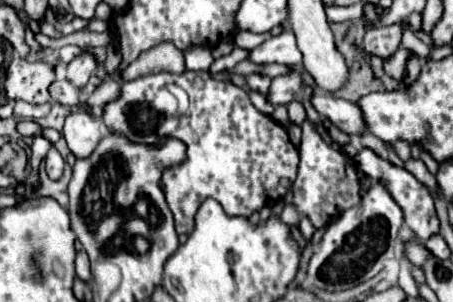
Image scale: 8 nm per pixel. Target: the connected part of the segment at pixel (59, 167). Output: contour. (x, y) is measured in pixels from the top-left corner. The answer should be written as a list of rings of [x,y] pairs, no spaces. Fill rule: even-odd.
[[[51,147],[51,151],[47,153],[45,163],[47,163],[47,175],[49,175],[51,179],[59,179],[59,177],[63,175],[63,165],[65,165],[65,161],[63,161],[63,157],[59,155],[59,151],[57,151],[55,147]]]

